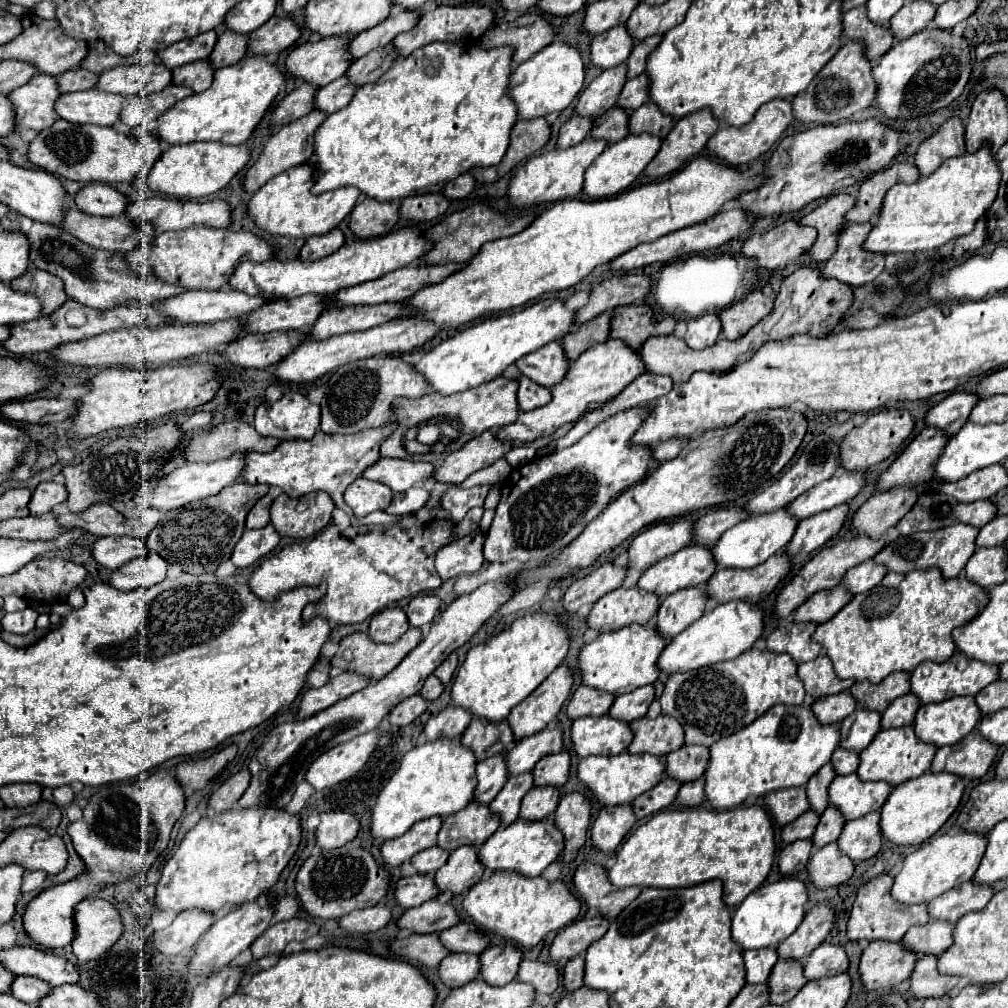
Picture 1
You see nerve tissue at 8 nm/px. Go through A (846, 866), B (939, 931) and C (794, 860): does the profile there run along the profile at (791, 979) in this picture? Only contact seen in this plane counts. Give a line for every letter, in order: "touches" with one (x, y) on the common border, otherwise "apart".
A: apart
B: apart
C: apart

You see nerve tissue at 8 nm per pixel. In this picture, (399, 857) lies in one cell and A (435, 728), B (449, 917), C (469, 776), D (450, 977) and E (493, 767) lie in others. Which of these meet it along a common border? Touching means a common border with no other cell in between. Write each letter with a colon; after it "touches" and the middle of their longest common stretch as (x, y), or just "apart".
A: apart
B: apart
C: touches (412, 825)
D: apart
E: apart

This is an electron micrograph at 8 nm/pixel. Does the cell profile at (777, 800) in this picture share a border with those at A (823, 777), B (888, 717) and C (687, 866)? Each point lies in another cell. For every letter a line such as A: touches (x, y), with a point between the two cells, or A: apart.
A: touches (807, 797)
B: apart
C: touches (770, 815)

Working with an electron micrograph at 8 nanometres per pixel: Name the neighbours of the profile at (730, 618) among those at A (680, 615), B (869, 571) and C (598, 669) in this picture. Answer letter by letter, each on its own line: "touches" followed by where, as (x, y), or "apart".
A: touches (691, 623)
B: apart
C: touches (659, 656)

